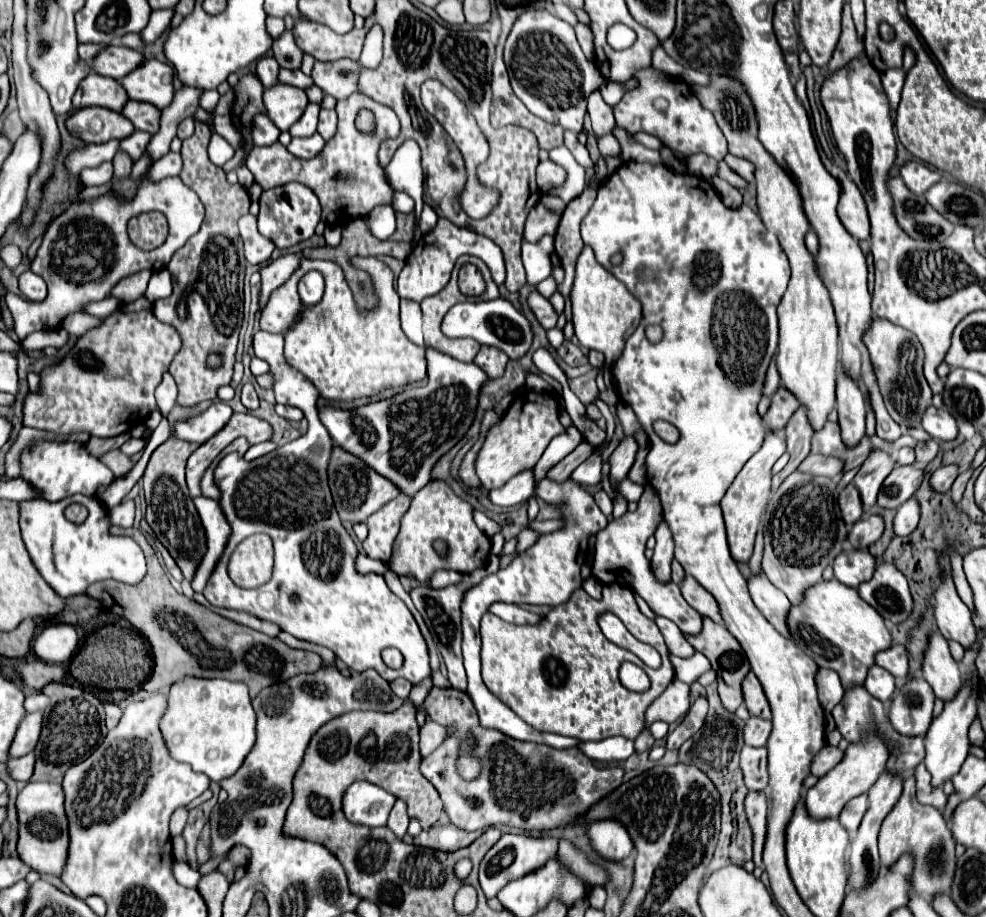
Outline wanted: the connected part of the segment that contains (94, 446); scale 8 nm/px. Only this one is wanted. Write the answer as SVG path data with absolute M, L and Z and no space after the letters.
M130 432L112 438L91 437L86 444L86 448L91 455L99 458L111 450L119 449L130 438Z

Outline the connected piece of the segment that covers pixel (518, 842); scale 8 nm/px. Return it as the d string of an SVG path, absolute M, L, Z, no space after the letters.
M503 834L501 840L485 854L479 866L479 884L487 898L495 898L497 892L509 884L511 880L517 880L545 864L555 852L557 852L557 838L533 838L523 834Z

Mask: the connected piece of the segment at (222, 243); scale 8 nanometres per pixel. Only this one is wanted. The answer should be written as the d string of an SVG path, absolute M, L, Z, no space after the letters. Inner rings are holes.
M197 122L195 134L183 140L183 172L181 180L185 186L197 192L207 214L201 230L189 238L185 248L173 256L167 270L173 278L173 294L153 302L153 314L165 322L173 324L183 338L183 352L171 362L169 374L175 378L179 396L177 404L193 406L201 400L217 398L217 390L231 382L237 336L243 322L243 244L237 232L237 220L249 212L249 192L239 184L229 184L223 168L215 166L207 156L207 146L211 140L211 130L205 122ZM211 352L221 352L225 362L219 370L207 372L205 358Z

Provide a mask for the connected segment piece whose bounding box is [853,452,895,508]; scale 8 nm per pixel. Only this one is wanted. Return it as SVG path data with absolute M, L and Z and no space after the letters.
M873 452L873 456L869 456L863 462L861 470L853 478L853 484L861 492L861 500L865 508L871 508L877 502L881 484L891 474L893 468L895 468L895 460L885 452Z

